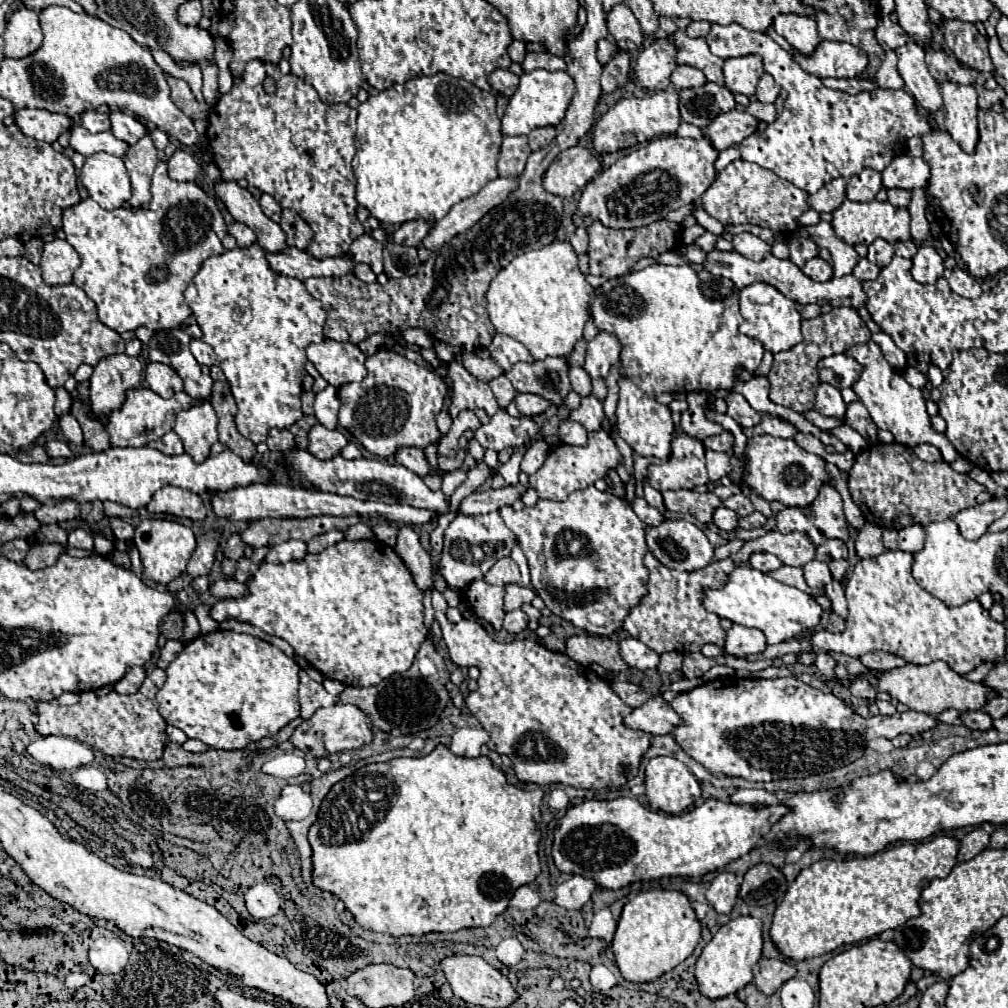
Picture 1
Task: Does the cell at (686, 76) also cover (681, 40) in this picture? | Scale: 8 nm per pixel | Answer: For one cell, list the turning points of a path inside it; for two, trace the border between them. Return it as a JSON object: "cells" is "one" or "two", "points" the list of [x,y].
{"cells":"two","points":[[678,64],[690,65],[691,67],[696,67],[697,69],[700,69],[704,73],[704,76],[708,79],[708,82]]}

